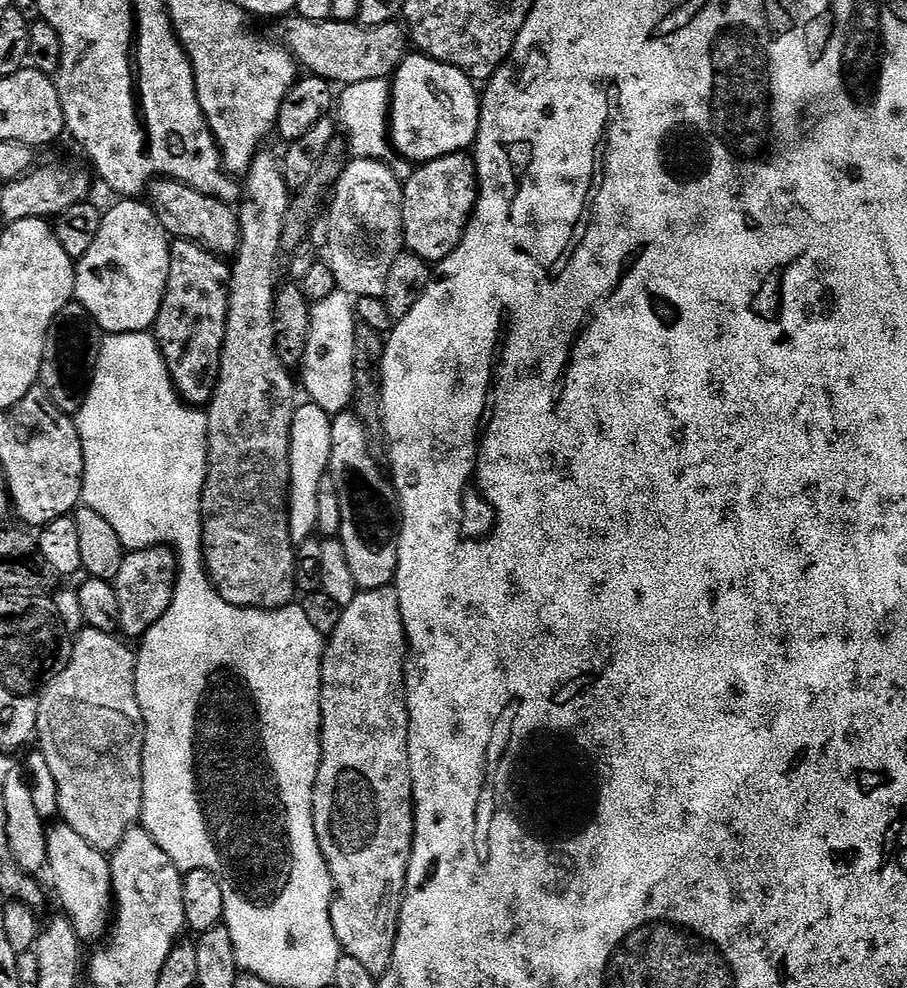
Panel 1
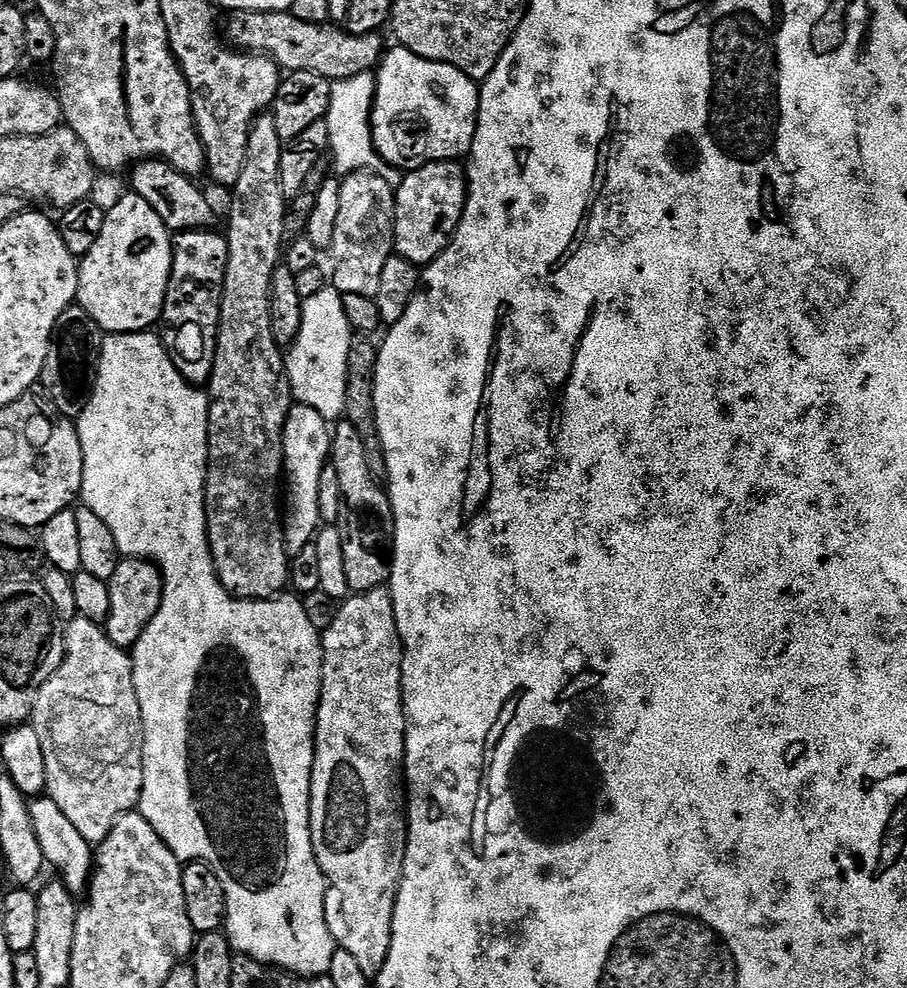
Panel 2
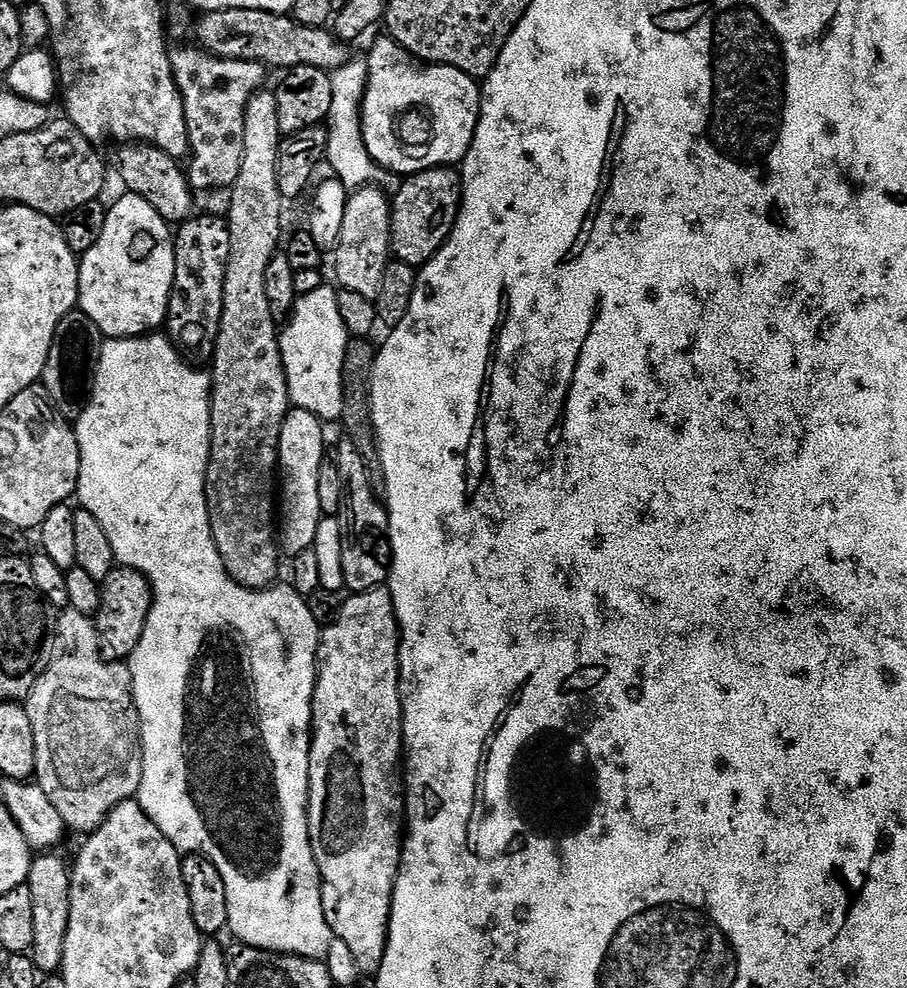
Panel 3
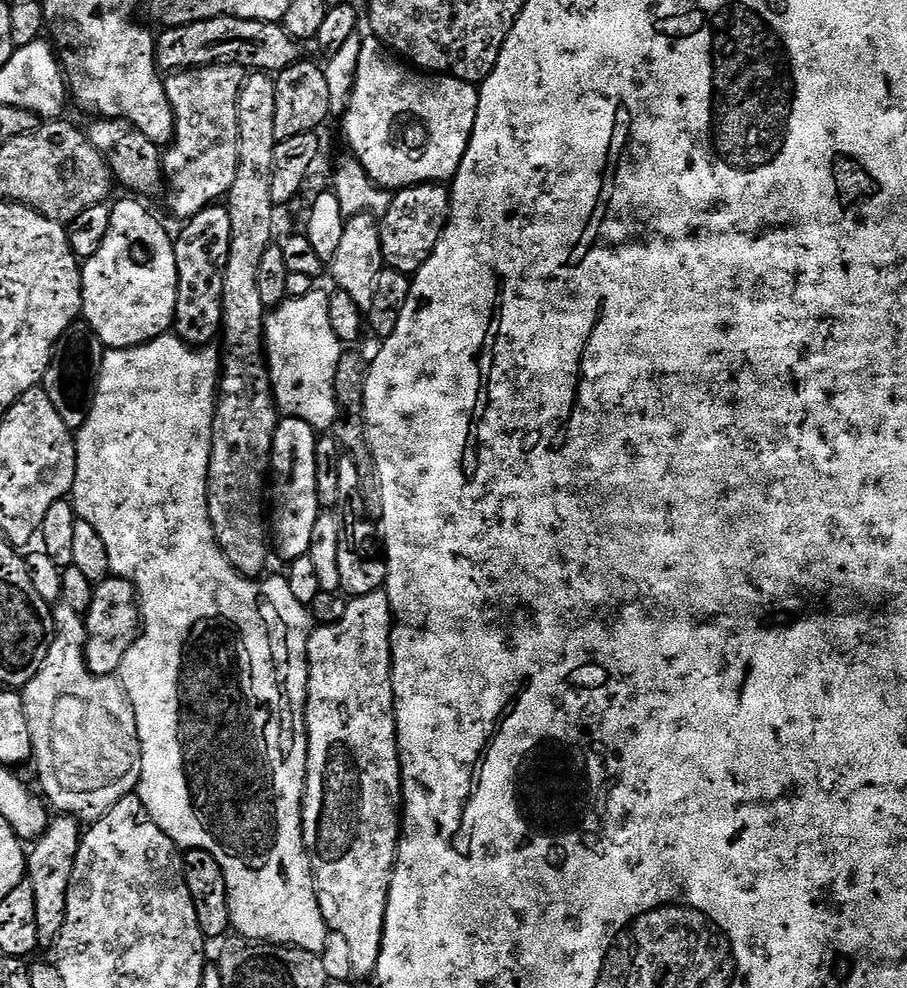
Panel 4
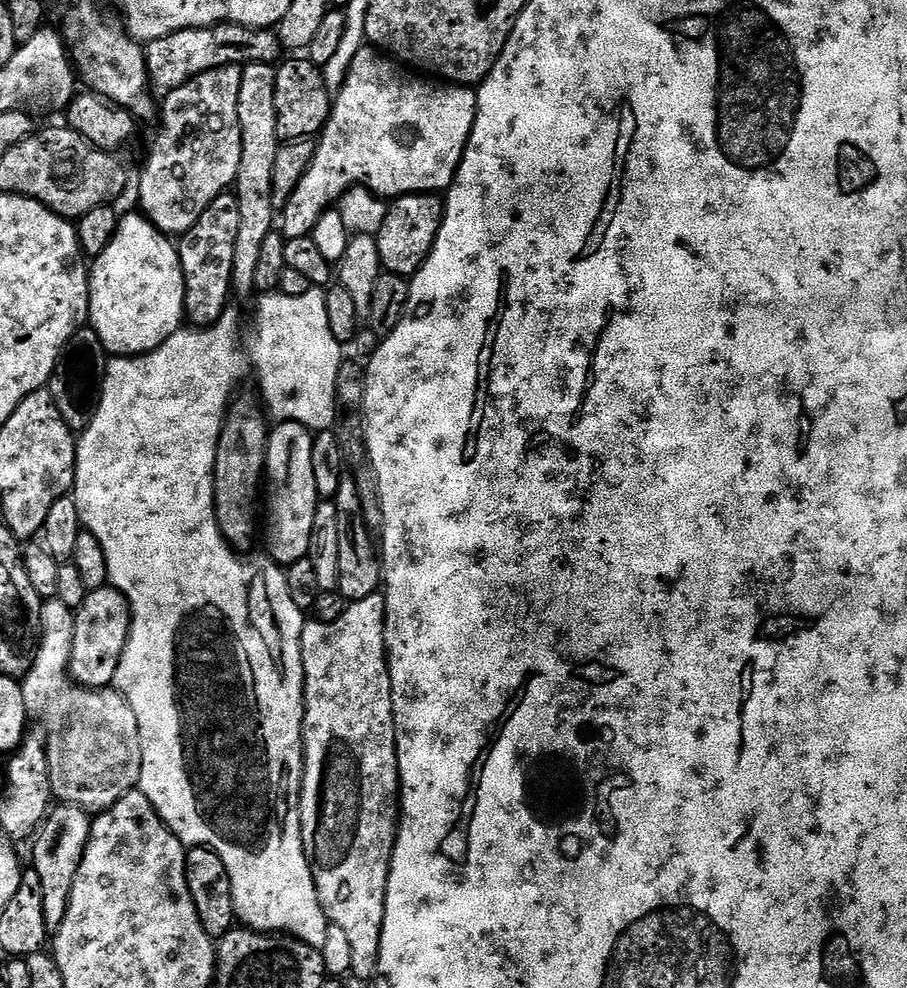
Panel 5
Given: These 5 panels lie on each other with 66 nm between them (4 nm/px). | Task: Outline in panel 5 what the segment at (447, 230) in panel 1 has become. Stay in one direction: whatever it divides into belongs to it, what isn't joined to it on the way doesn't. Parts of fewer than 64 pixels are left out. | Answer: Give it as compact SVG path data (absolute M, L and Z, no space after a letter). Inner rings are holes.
M418 192L410 196L397 196L388 204L386 222L382 222L382 230L375 233L378 254L380 255L380 267L385 273L411 278L417 270L426 262L426 258L432 252L436 241L436 235L440 229L440 223L444 221L444 200L439 195Z

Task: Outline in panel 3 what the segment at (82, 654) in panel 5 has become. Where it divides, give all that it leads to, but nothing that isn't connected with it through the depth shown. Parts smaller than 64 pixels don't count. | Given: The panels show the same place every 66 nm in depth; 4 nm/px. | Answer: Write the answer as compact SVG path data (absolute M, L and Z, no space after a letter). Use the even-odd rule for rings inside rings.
M117 566L110 574L110 578L102 582L100 608L94 617L105 660L116 662L132 655L138 642L142 642L142 634L146 630L151 609L152 587L144 573Z

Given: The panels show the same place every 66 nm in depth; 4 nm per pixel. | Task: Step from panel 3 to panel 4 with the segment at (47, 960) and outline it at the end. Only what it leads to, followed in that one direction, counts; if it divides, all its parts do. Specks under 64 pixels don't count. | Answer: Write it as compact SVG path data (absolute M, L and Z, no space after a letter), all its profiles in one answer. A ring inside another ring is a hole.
M57 815L49 819L48 828L27 853L26 882L34 886L38 938L41 945L55 945L62 930L62 922L66 922L66 894L70 890L70 878L74 874L74 862L78 858L81 835L81 821L74 816Z

